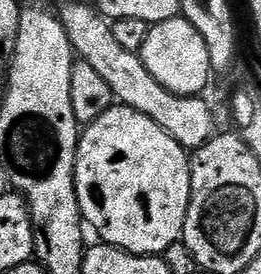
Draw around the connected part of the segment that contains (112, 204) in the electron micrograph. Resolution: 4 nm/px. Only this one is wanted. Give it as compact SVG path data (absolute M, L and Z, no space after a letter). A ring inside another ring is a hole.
M113 105L110 109L106 109L106 113L102 113L102 117L98 117L98 121L87 124L83 128L80 136L80 144L78 145L78 153L76 154L76 192L78 193L78 205L80 213L84 216L85 224L89 228L92 227L101 235L103 242L110 247L117 247L119 251L129 251L132 255L155 255L163 256L170 245L181 242L184 233L184 222L186 221L186 213L190 205L190 193L192 186L190 185L190 177L192 176L192 164L190 162L189 152L182 145L178 145L178 141L174 141L174 137L170 137L170 133L166 133L166 129L162 129L154 121L150 121L150 117L146 117L146 113L138 113L138 109L130 109L123 105Z

